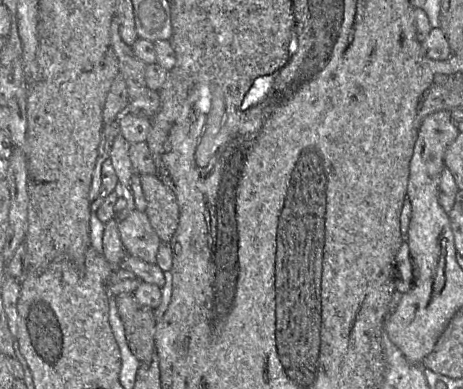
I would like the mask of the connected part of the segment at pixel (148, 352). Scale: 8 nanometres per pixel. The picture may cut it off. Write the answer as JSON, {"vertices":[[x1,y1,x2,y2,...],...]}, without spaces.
{"vertices":[[132,293,119,294,115,301,131,352,141,363,149,362,156,356,154,309,141,304]]}

